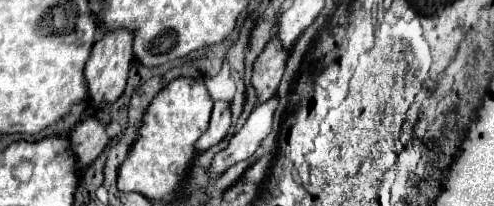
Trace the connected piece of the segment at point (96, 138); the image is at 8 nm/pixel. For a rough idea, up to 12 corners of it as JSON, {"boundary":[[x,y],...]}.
{"boundary":[[85,116],[71,132],[77,168],[85,170],[107,146],[105,124]]}

